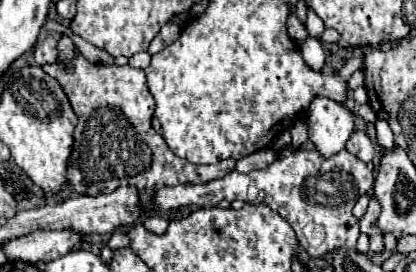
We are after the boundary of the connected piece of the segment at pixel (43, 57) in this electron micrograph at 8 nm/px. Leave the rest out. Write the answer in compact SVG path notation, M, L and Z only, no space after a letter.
M49 34L45 40L35 44L35 62L37 64L53 64L57 60L57 40Z

